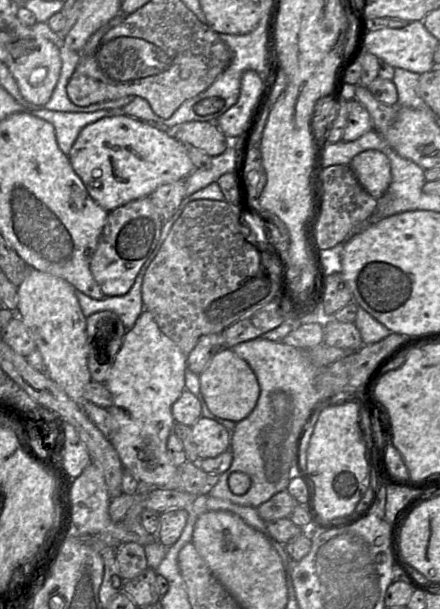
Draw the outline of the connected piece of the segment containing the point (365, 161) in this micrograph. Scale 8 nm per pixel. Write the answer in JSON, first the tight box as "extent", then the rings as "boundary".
{"extent":[349,150,391,199],"boundary":[[[365,150],[355,155],[349,167],[361,187],[375,199],[387,191],[391,182],[388,157],[378,150]]]}

